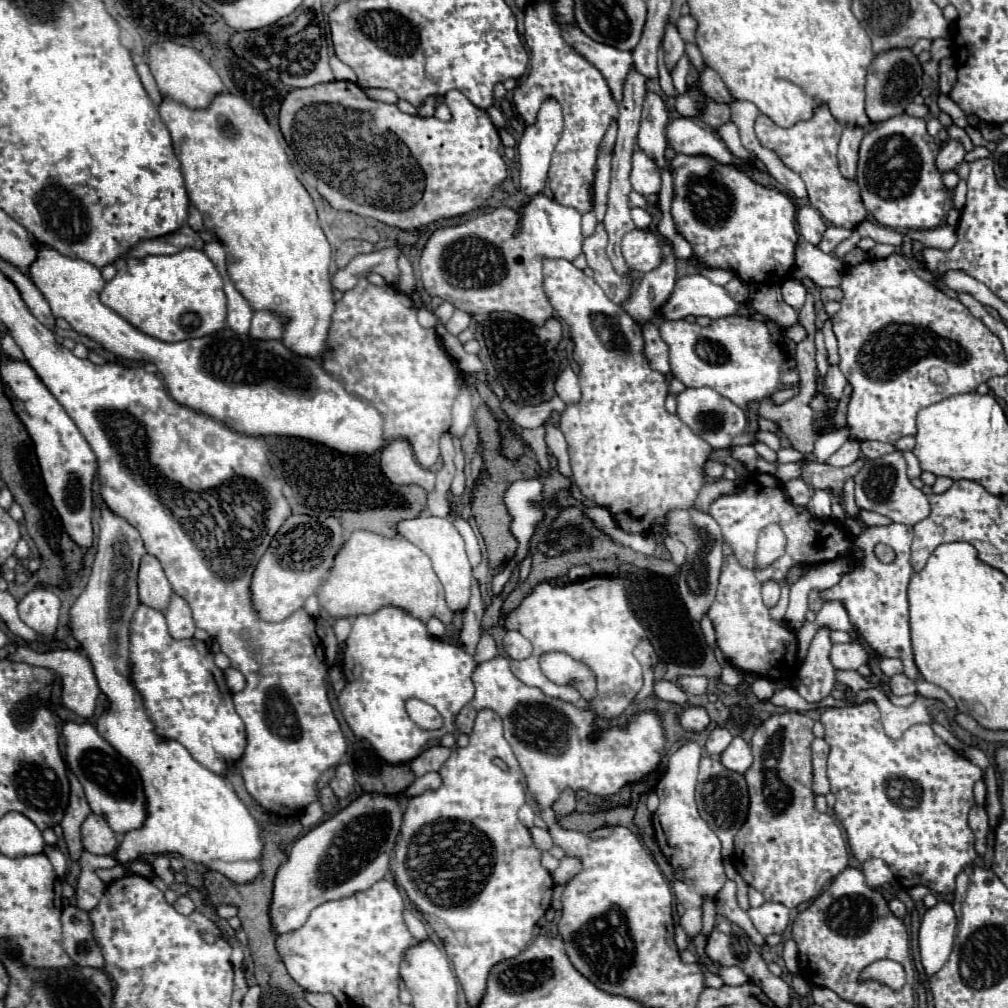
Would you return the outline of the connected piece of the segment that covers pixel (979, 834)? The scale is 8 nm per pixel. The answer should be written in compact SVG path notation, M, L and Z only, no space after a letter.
M973 806L971 808L971 812L969 812L969 826L971 826L973 834L975 834L975 850L977 850L977 854L983 856L985 850L987 850L987 834L991 832L985 806Z

